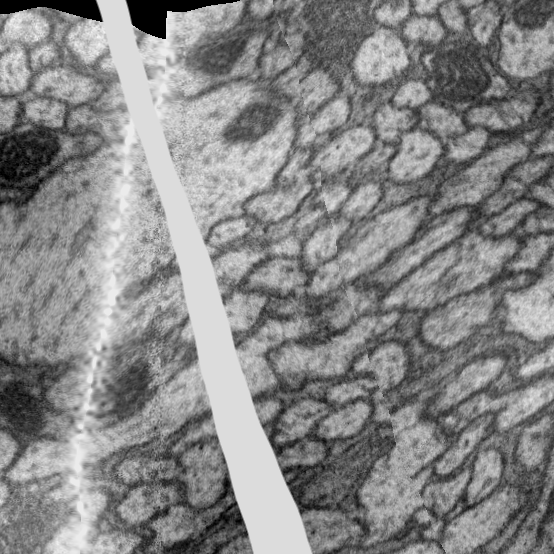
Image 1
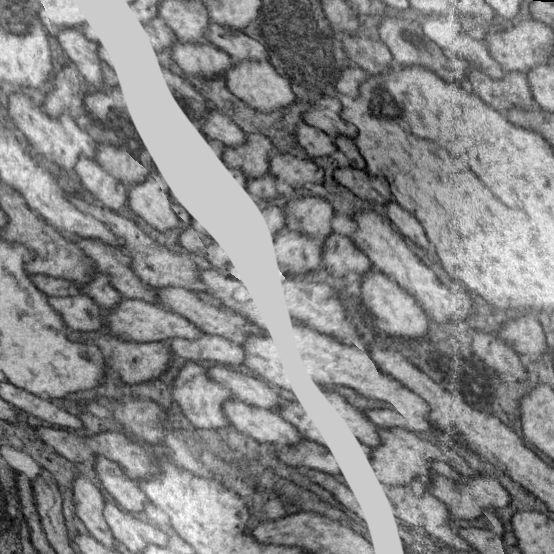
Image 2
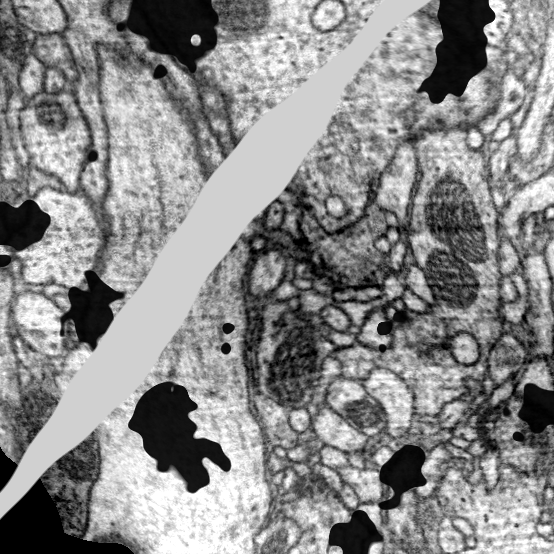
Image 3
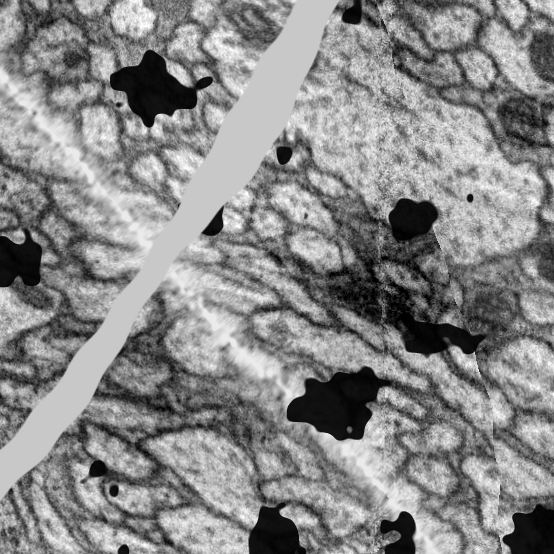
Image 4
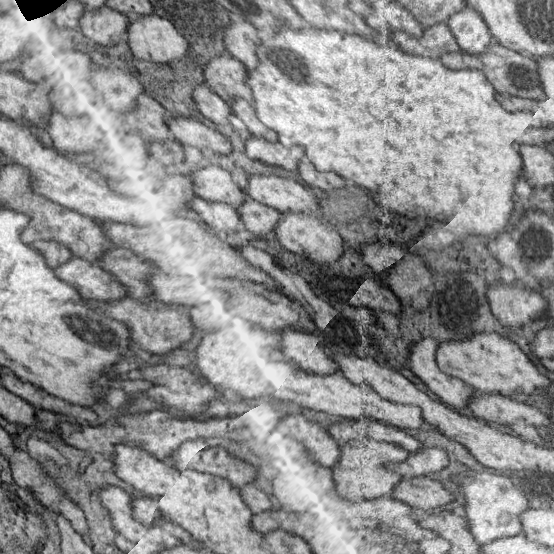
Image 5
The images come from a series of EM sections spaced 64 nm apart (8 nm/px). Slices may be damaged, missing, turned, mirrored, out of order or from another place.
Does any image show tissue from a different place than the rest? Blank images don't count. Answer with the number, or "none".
3

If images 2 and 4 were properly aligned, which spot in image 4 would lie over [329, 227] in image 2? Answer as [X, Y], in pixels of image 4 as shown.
[257, 208]

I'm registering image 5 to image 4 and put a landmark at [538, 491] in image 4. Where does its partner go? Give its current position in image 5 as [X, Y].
[507, 458]

